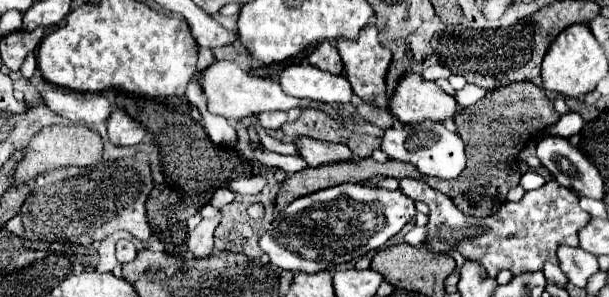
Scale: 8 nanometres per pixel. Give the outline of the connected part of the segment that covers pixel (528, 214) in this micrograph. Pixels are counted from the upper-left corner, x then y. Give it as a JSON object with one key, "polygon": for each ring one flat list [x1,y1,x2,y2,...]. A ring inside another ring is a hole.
{"polygon":[[405,178,399,182,399,190,415,200,423,200,429,206,429,222,427,222,427,238,425,244,433,252,449,252,457,250,467,260,481,264,491,278,495,278,501,270,511,270,513,274,543,270,545,262,557,264,557,248,561,244,579,246,579,230,589,224,589,214,581,210,579,196,573,190,559,186,555,180,543,184,537,190,527,192,519,202,505,202,495,214,485,218,475,218,463,214,451,198,433,190,429,184,421,180]]}

